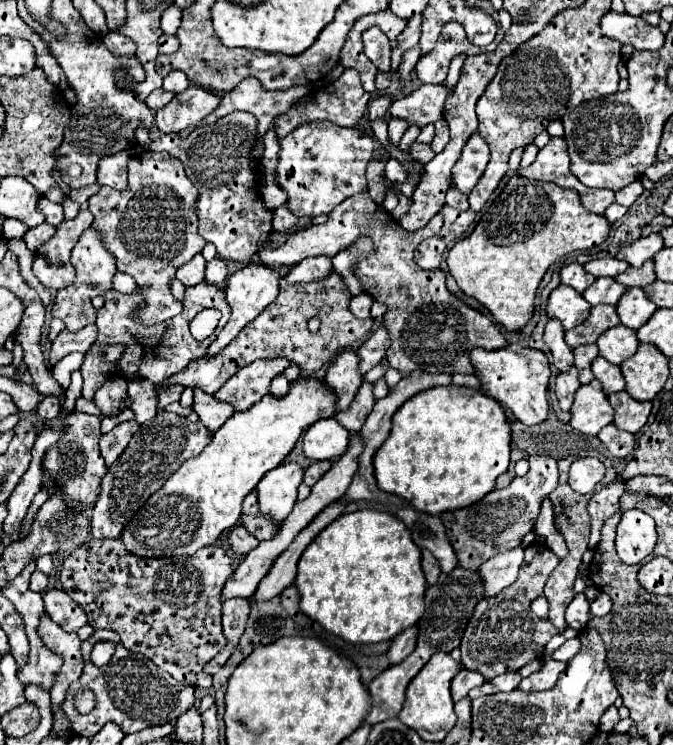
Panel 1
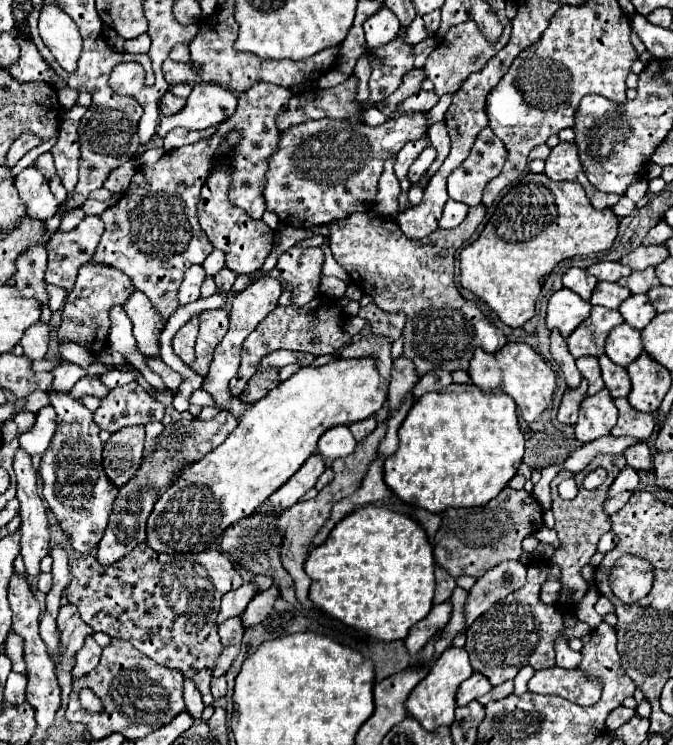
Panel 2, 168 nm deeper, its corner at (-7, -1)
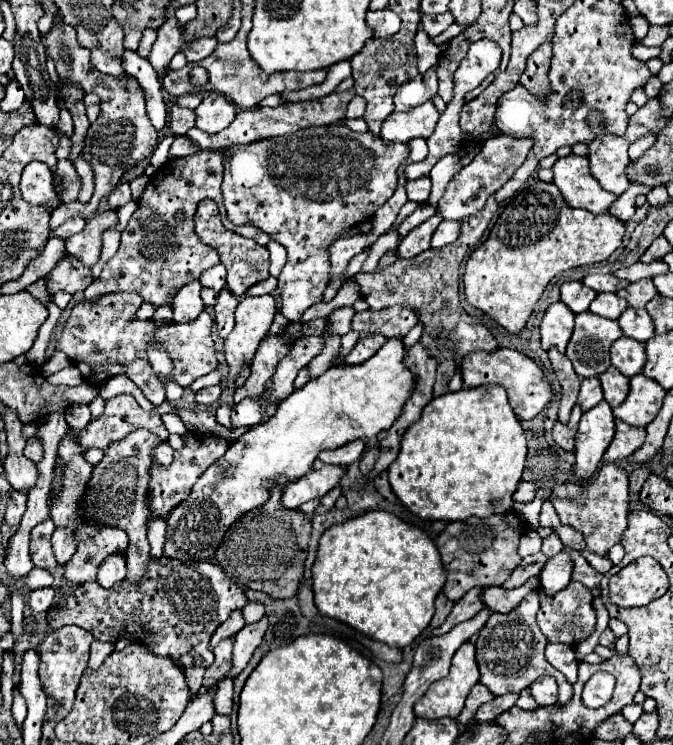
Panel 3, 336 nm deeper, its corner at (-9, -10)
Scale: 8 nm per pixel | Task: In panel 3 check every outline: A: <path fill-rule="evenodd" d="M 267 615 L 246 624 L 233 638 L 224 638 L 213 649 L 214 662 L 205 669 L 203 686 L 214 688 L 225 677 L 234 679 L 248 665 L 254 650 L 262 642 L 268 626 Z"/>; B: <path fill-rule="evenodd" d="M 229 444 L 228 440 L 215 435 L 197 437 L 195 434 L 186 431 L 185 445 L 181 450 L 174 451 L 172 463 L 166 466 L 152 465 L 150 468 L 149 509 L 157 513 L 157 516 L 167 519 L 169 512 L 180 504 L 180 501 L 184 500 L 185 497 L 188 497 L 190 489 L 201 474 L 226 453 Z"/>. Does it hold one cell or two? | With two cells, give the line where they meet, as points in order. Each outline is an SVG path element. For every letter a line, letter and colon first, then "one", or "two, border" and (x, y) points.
A: two, border (233, 638), (232, 667), (226, 674), (227, 676)
B: one

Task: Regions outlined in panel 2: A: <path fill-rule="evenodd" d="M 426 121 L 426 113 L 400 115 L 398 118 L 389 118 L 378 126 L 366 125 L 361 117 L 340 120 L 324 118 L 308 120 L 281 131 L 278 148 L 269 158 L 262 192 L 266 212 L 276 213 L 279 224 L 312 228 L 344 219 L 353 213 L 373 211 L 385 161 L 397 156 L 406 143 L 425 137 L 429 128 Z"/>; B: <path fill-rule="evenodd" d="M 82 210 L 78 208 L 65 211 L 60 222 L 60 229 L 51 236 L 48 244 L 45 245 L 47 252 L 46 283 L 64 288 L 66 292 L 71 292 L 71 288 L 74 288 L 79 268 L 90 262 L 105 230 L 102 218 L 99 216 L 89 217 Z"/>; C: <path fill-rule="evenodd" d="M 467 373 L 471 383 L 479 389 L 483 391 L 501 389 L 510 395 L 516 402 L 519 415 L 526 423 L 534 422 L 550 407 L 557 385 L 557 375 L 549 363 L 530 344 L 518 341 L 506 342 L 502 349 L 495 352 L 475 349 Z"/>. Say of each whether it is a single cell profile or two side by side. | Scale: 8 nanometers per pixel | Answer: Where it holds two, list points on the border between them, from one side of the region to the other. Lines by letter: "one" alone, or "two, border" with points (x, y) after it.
A: one
B: two, border (86, 215), (71, 230), (59, 230)
C: one

